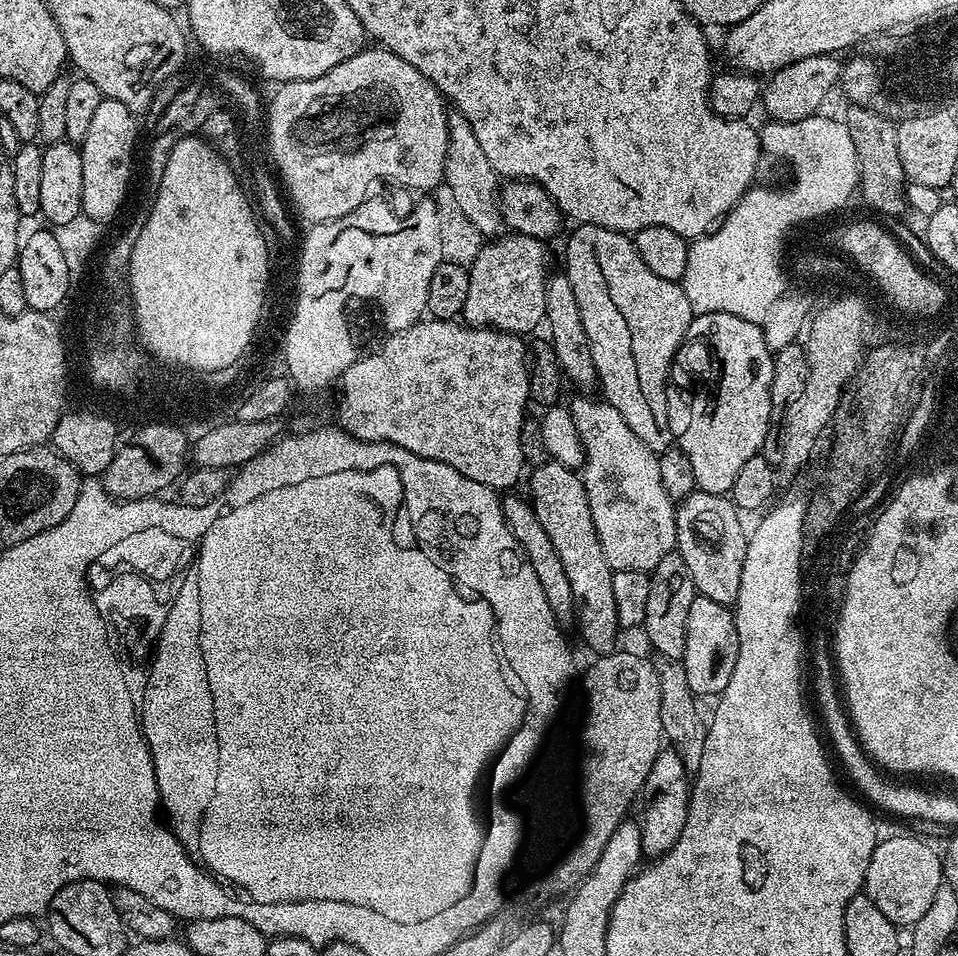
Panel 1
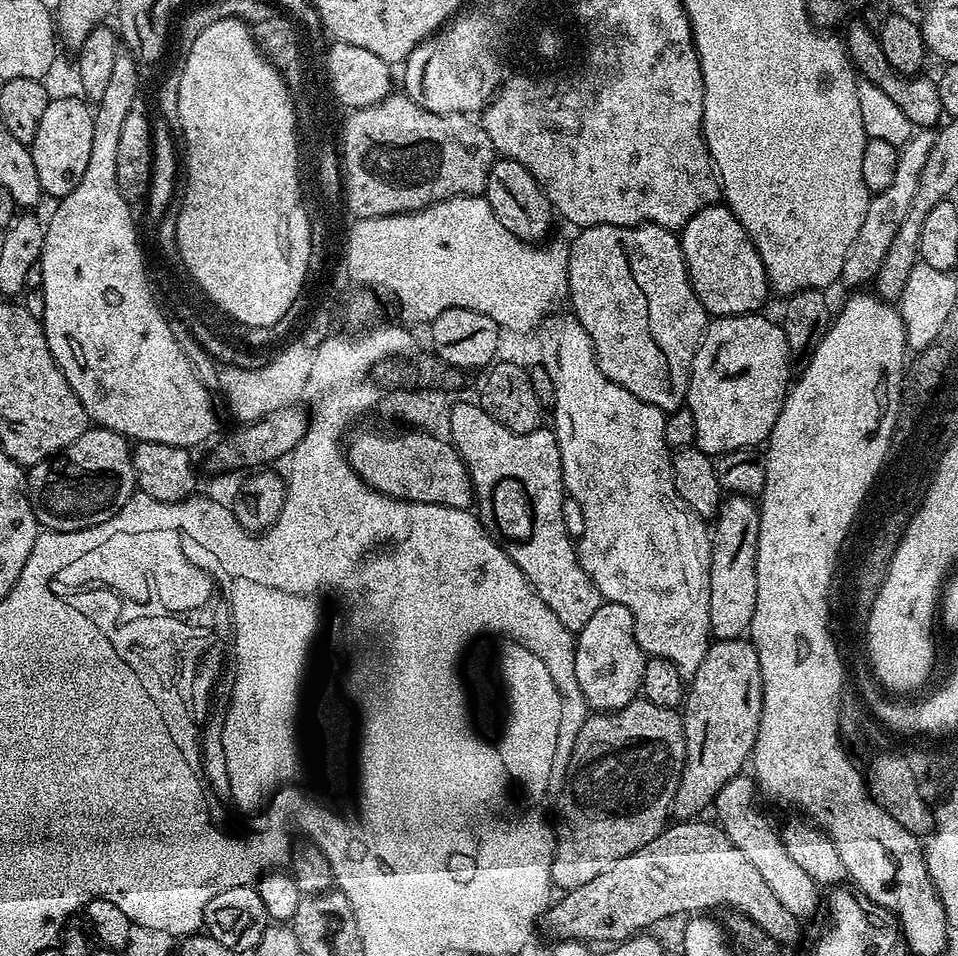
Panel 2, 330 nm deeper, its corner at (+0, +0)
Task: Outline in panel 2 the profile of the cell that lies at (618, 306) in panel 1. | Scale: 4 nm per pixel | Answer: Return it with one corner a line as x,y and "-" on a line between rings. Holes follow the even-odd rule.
646,223
636,224
633,228
599,224
593,228
581,228
575,234
577,235
576,241
571,241
568,250
568,290
566,296
569,301
572,299
571,315
575,316
576,321
583,326
586,334
590,334
592,349
596,351
596,361
602,374
606,374
606,378
610,378
610,382
630,390
630,394
634,394
634,398
638,398
642,402
650,402
650,406
658,406
658,410
662,410
665,414
685,407
688,399
688,383
692,373
692,363
696,357
700,339
704,337
704,330
708,327
710,317
705,312
702,302
698,302
692,284
688,280
688,271
684,265
679,235
671,228

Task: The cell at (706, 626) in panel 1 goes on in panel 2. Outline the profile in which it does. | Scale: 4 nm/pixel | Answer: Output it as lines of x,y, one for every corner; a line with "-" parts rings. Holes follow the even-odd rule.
729,495
714,517
714,527
710,532
710,626
716,640
739,640
752,627
756,605
756,551
759,529
760,510
757,501
751,496

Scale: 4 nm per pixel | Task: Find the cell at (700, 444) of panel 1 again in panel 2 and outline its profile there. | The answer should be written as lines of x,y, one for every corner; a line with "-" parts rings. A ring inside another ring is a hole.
764,314
709,319
692,363
686,406
694,418
695,447
711,458
767,441
788,396
786,334

